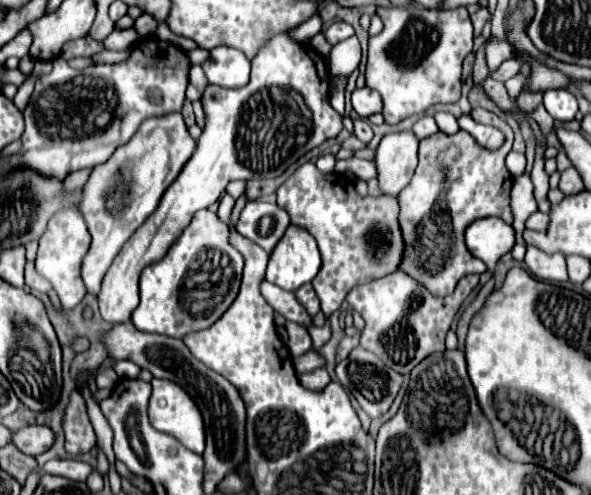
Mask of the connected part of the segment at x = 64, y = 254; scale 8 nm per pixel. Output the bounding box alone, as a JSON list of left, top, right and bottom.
[36,209,90,311]

